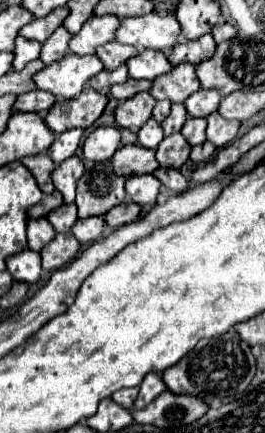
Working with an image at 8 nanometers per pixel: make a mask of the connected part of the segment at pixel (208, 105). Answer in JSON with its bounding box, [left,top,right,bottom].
[185,89,221,117]

